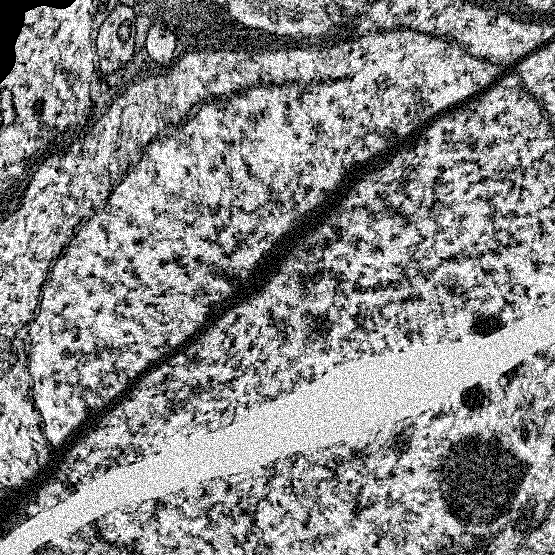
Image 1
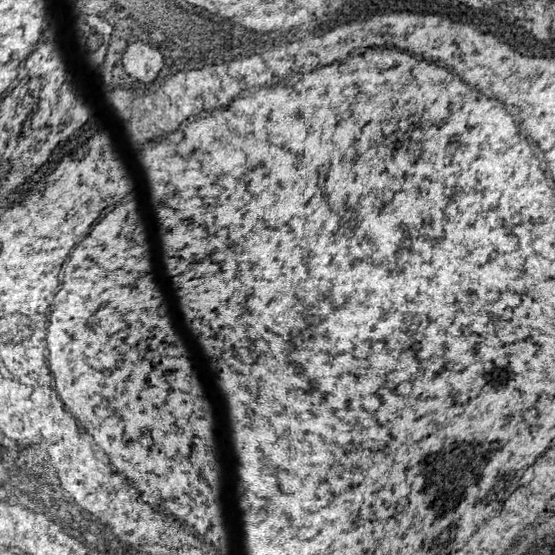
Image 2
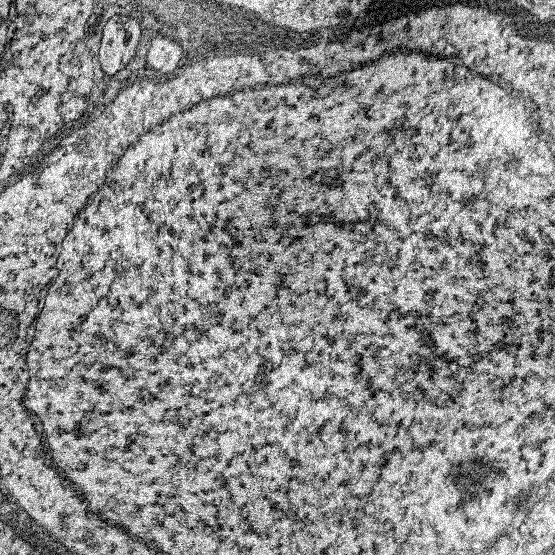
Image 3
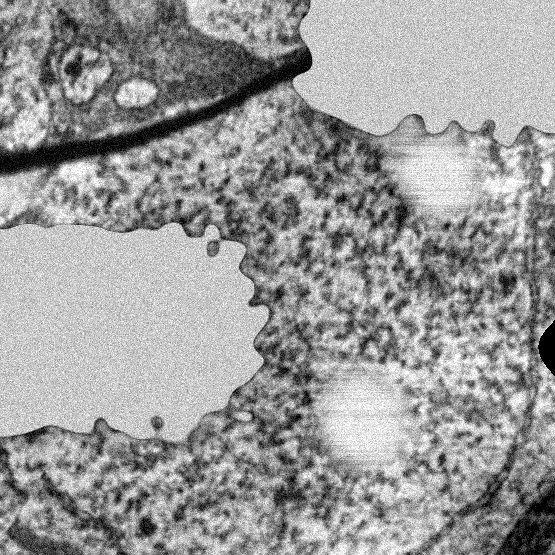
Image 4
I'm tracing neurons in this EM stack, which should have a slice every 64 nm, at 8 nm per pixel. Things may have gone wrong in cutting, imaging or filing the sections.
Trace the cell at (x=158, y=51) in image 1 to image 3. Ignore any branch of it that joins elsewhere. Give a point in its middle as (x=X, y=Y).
(x=163, y=56)

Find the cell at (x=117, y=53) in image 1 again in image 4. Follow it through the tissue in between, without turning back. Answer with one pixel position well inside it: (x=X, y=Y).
(x=83, y=71)

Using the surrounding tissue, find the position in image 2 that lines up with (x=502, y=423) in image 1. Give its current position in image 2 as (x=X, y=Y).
(x=484, y=420)

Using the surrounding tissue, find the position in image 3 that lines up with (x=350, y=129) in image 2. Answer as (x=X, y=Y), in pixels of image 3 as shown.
(x=369, y=133)

